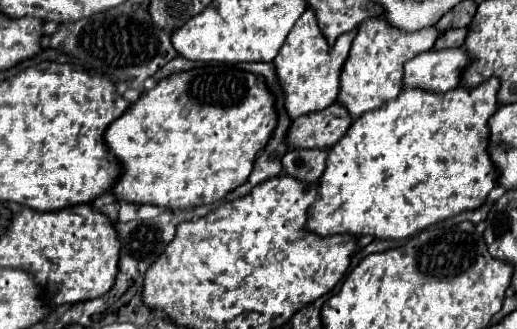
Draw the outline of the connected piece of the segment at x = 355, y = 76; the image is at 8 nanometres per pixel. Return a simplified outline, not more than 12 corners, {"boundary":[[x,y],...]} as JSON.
{"boundary":[[384,18],[358,26],[336,102],[356,120],[394,100],[402,66],[432,50]]}

